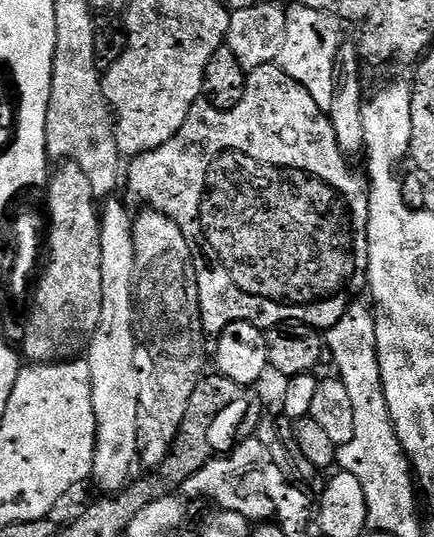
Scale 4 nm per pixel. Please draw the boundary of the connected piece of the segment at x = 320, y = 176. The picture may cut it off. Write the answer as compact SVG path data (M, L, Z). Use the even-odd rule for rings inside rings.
M269 63L268 65L260 65L260 69L249 72L246 77L246 88L244 89L244 101L240 101L240 105L236 105L230 111L221 111L216 109L204 97L192 105L192 109L188 113L188 117L184 121L184 125L180 125L180 129L176 133L176 137L172 137L172 141L164 141L164 145L160 145L160 149L152 149L143 155L133 156L129 160L128 170L124 175L124 187L130 190L130 195L136 202L142 203L147 208L162 211L172 221L176 221L176 225L180 225L183 231L192 236L192 246L194 249L194 264L198 266L198 292L200 293L200 313L202 314L202 330L207 336L217 337L222 334L224 328L229 323L254 323L257 327L269 329L280 325L281 323L306 323L310 327L319 329L327 329L336 325L344 313L349 309L350 304L359 298L358 295L367 290L368 284L366 274L368 273L368 217L370 216L370 193L368 190L368 179L365 174L356 172L350 168L351 160L345 151L342 151L336 137L336 129L332 127L332 121L329 114L320 106L316 105L316 101L312 101L312 93L308 93L308 89L304 89L304 85L300 85L300 81L296 81L292 77L288 77L288 73L284 73L284 69L279 67L277 63Z

